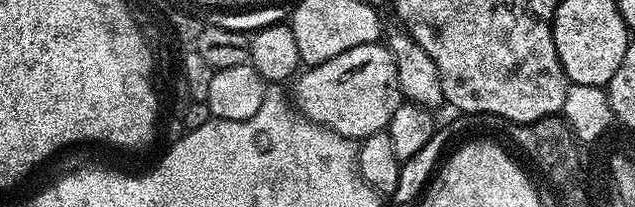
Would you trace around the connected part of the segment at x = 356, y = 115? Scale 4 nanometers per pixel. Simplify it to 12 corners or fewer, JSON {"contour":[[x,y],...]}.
{"contour":[[383,42],[298,77],[302,111],[356,142],[404,103]]}

